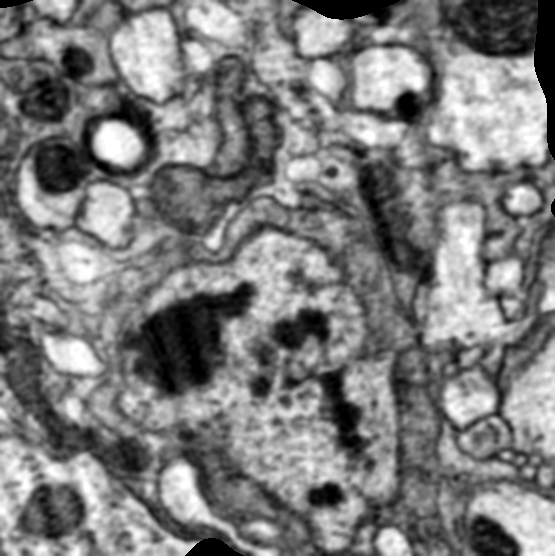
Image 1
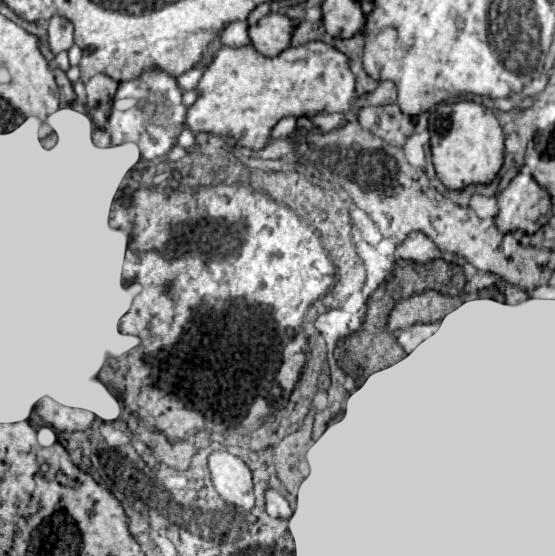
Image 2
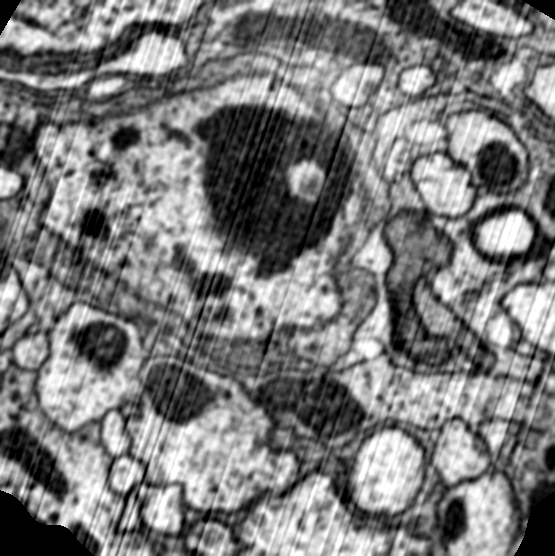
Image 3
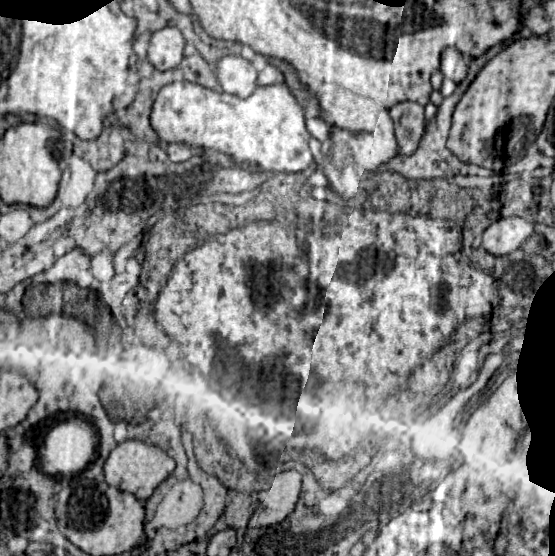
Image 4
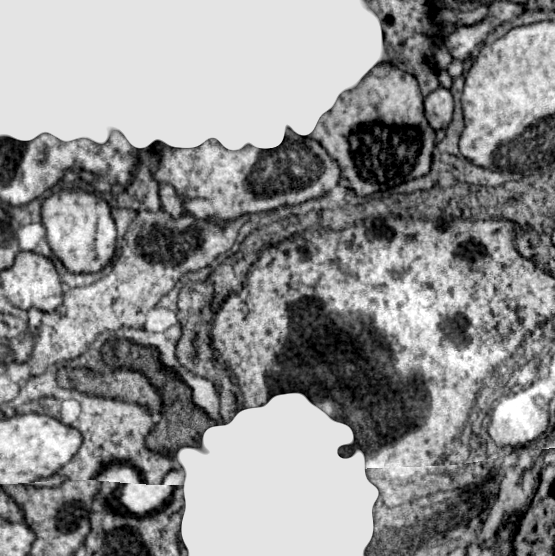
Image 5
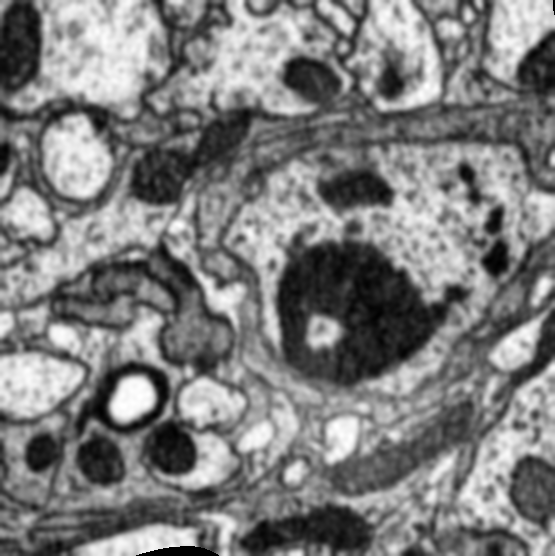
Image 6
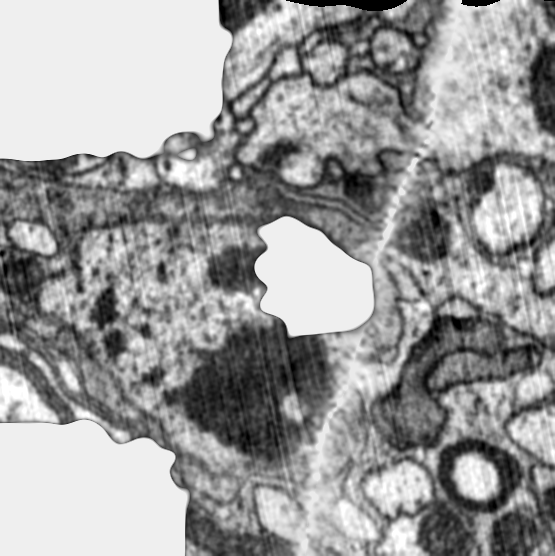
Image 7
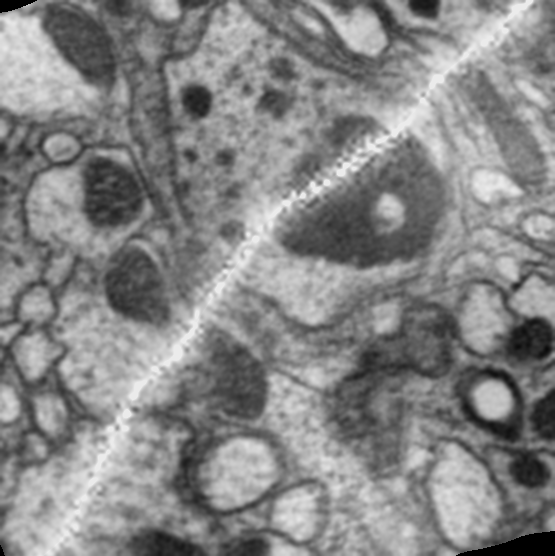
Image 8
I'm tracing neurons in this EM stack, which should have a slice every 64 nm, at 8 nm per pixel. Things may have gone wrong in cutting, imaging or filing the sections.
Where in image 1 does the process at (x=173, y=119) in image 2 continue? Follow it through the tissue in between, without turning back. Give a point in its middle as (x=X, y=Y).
(x=468, y=396)

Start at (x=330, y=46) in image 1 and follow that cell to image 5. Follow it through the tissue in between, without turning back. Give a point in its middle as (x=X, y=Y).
(x=32, y=283)

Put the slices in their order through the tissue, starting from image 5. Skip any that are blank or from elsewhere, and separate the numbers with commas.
5, 8, 3, 6, 7, 2, 4, 1

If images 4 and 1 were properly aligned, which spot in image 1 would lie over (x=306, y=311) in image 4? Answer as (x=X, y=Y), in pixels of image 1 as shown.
(x=283, y=377)

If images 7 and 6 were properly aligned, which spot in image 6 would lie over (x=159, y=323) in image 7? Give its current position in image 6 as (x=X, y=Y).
(x=449, y=240)

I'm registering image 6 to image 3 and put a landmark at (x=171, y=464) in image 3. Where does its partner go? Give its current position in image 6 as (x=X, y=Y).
(x=268, y=23)

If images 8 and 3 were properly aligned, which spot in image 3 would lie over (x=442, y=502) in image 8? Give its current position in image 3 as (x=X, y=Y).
(x=553, y=339)

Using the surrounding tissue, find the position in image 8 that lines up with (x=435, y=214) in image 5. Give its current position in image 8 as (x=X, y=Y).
(x=167, y=137)

